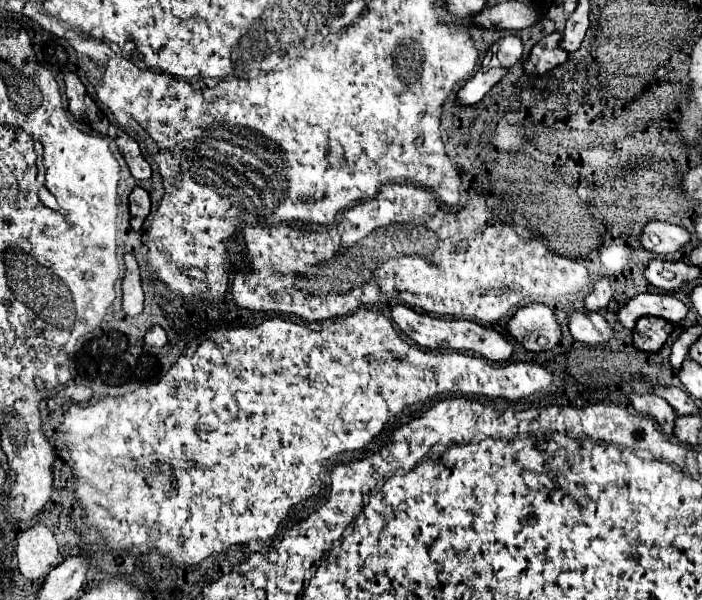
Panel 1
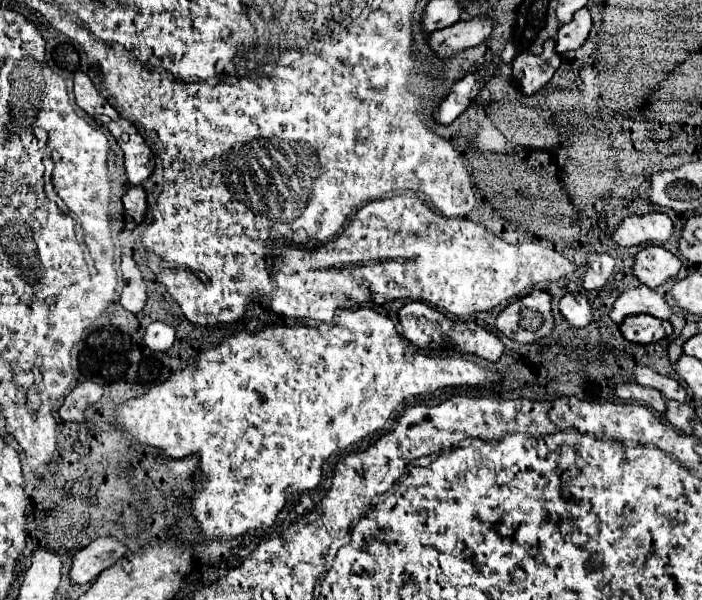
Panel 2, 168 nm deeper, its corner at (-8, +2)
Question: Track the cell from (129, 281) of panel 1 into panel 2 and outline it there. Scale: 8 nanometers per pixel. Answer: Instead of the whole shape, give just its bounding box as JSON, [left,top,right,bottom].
[121,256,147,314]

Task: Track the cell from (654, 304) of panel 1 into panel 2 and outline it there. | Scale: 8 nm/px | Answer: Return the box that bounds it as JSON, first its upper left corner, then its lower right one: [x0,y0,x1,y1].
[609,284,671,322]

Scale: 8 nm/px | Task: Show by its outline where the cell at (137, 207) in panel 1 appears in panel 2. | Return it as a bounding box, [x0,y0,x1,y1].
[123,186,147,222]

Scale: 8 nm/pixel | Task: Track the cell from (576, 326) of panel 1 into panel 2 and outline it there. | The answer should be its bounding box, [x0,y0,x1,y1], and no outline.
[559,294,591,328]

